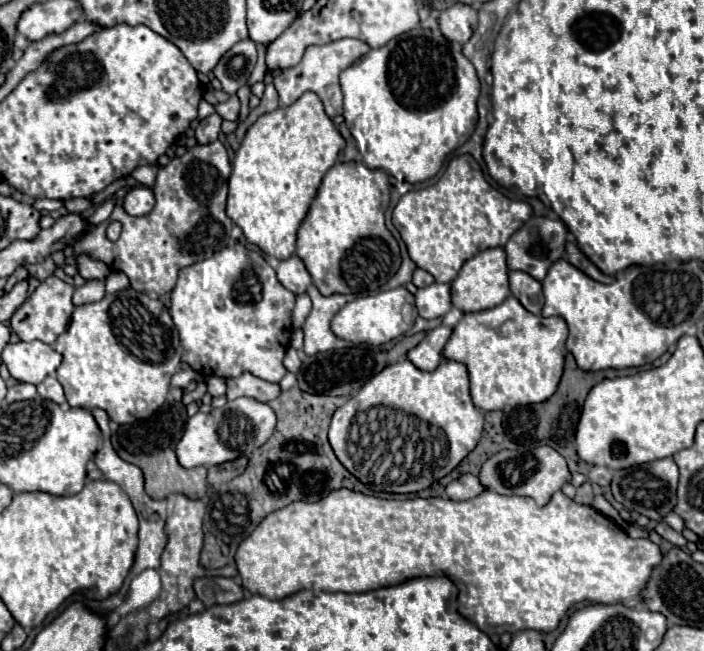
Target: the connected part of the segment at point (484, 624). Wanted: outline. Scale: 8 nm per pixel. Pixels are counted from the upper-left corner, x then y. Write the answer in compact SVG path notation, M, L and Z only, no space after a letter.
M338 488L336 492L330 492L324 500L318 502L292 502L272 514L268 514L258 528L244 540L240 542L236 554L236 568L242 580L242 588L246 588L252 594L260 594L266 596L270 600L282 600L286 596L292 596L300 590L326 590L326 592L368 592L368 590L376 590L382 586L392 586L398 584L402 580L408 578L418 578L418 576L446 576L450 578L456 588L458 588L458 612L468 618L470 622L474 622L482 632L486 634L504 634L504 632L518 632L518 630L538 630L538 632L550 632L554 628L558 628L560 618L566 614L566 610L572 604L584 602L584 600L592 600L592 602L602 602L602 604L612 604L612 602L622 602L626 606L636 606L642 602L640 598L640 590L646 586L650 572L654 566L660 564L662 554L660 548L650 542L648 538L638 538L632 540L620 526L616 526L612 520L608 520L606 516L602 516L598 510L594 510L592 506L580 506L574 500L566 498L562 492L556 492L552 496L552 500L546 506L536 506L532 498L522 498L522 496L502 496L496 494L492 490L484 490L480 496L470 498L470 500L448 500L448 498L410 498L410 500L384 500L384 498L376 498L376 496L366 496L362 492L354 492L348 488Z

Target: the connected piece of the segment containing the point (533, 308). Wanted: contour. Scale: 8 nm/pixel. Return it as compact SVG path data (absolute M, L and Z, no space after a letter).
M510 272L510 292L520 300L520 304L528 312L540 314L542 304L544 304L542 286L530 274L526 274L526 272Z

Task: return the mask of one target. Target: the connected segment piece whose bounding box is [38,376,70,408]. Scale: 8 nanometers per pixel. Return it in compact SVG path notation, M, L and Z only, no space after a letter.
M48 376L44 382L38 384L38 394L44 398L44 400L52 400L56 404L60 404L60 408L70 408L66 398L64 398L64 392L62 392L62 386L60 382L54 378L54 376Z

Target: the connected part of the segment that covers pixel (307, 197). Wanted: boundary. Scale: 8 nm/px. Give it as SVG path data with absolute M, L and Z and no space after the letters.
M304 92L288 108L278 108L260 116L246 132L236 156L232 160L232 174L228 178L228 216L242 228L248 242L256 244L264 254L278 260L290 258L296 250L296 232L304 220L312 198L324 178L324 174L336 164L340 150L344 148L342 134L334 128L332 120L324 112L320 98L314 92Z

